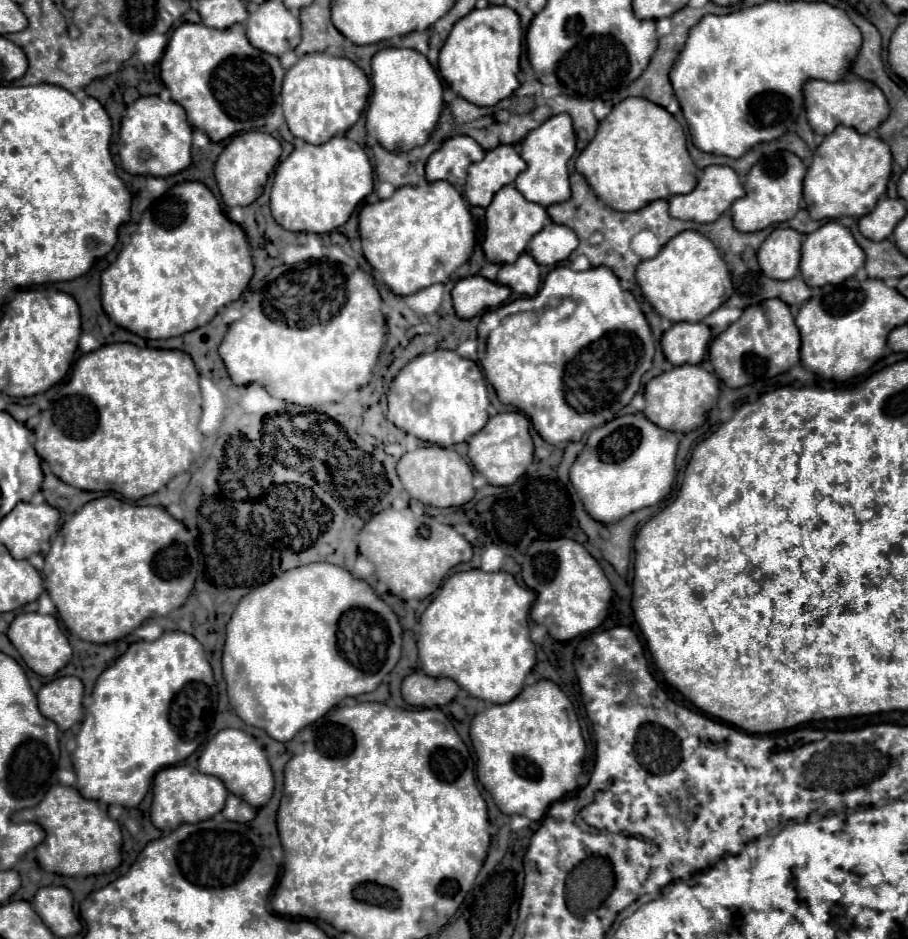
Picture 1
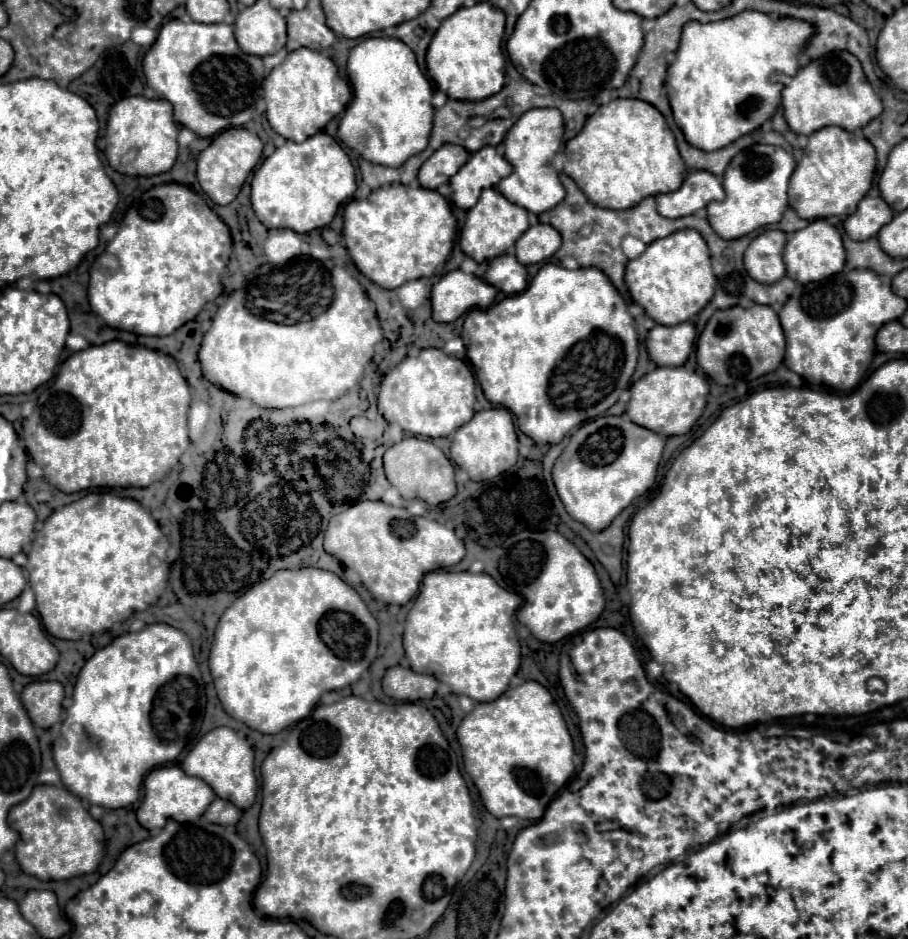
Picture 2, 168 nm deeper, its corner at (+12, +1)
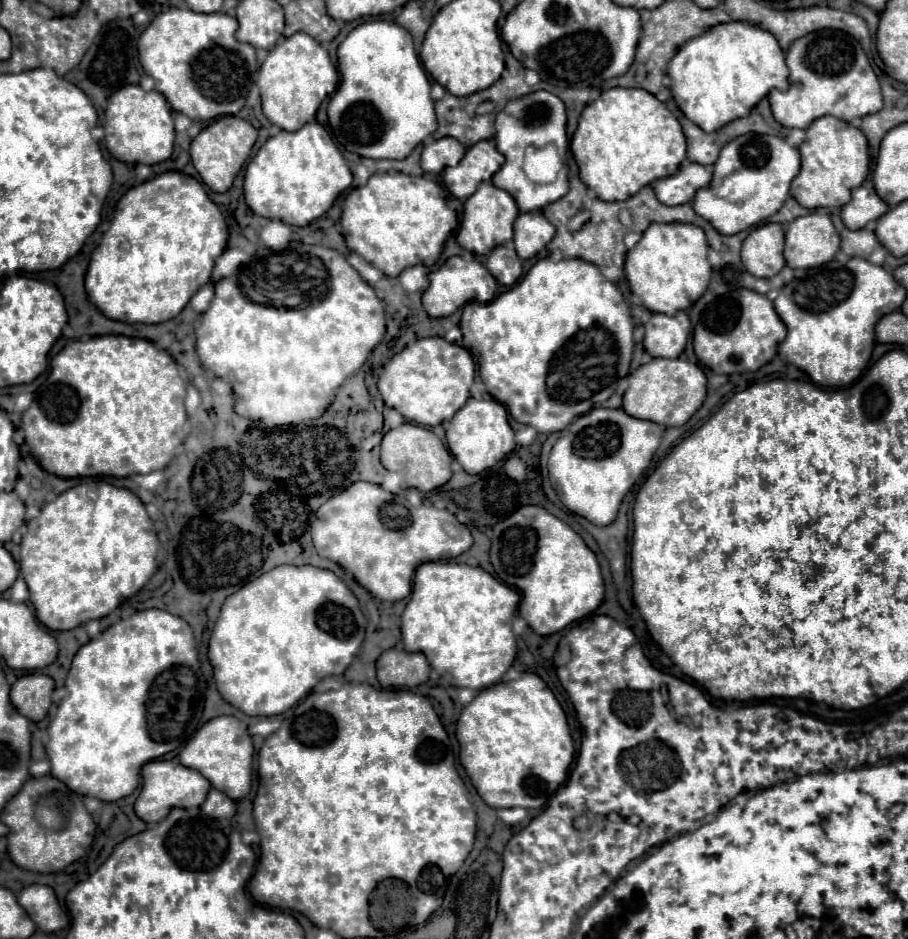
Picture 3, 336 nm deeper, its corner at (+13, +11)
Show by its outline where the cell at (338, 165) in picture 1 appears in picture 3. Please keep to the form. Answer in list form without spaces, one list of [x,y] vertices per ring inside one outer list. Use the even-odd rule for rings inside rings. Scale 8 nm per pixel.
[[[312,121],[294,133],[280,131],[258,149],[246,167],[244,197],[246,205],[260,217],[306,227],[324,215],[350,183],[352,173],[342,153],[336,149],[326,129]]]

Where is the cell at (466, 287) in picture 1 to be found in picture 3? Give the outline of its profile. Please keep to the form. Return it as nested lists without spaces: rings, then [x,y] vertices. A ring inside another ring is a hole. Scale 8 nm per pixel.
[[[462,257],[446,259],[438,269],[434,269],[428,275],[428,279],[430,279],[430,285],[422,293],[422,307],[430,317],[448,317],[468,301],[488,303],[494,299],[498,291],[498,283],[480,261],[464,261]]]

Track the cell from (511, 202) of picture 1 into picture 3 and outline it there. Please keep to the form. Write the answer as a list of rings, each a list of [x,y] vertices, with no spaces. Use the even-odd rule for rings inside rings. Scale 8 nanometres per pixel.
[[[482,183],[476,193],[472,197],[466,199],[464,203],[464,213],[462,213],[462,221],[456,233],[456,241],[460,247],[472,251],[474,255],[488,255],[494,247],[504,245],[506,241],[512,239],[512,225],[514,219],[518,217],[518,207],[514,203],[514,199],[510,197],[510,193],[506,193],[504,189],[494,187],[492,183]]]

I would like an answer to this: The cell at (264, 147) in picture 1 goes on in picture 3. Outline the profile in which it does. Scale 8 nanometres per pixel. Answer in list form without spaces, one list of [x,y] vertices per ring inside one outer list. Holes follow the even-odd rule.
[[[236,115],[220,117],[218,121],[210,123],[206,129],[202,129],[190,143],[190,157],[192,157],[196,171],[200,173],[202,181],[216,193],[228,191],[234,177],[246,163],[246,159],[256,143],[256,137],[258,137],[258,131],[252,127],[252,123],[248,123],[246,119],[240,119]]]

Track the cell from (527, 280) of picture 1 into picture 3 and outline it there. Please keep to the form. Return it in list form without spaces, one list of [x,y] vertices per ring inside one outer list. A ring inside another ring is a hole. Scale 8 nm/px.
[[[508,241],[506,245],[496,247],[486,261],[486,267],[490,269],[492,277],[506,287],[512,287],[518,283],[520,275],[522,275],[522,261],[518,259],[518,255],[514,253],[514,245]]]

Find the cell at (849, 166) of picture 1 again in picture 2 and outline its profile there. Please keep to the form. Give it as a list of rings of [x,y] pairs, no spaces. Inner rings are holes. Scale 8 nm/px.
[[[823,127],[809,137],[803,159],[797,163],[797,169],[791,175],[789,187],[789,205],[801,219],[827,219],[833,215],[853,215],[857,203],[871,189],[873,173],[875,173],[875,149],[861,133],[849,133],[841,127]]]

